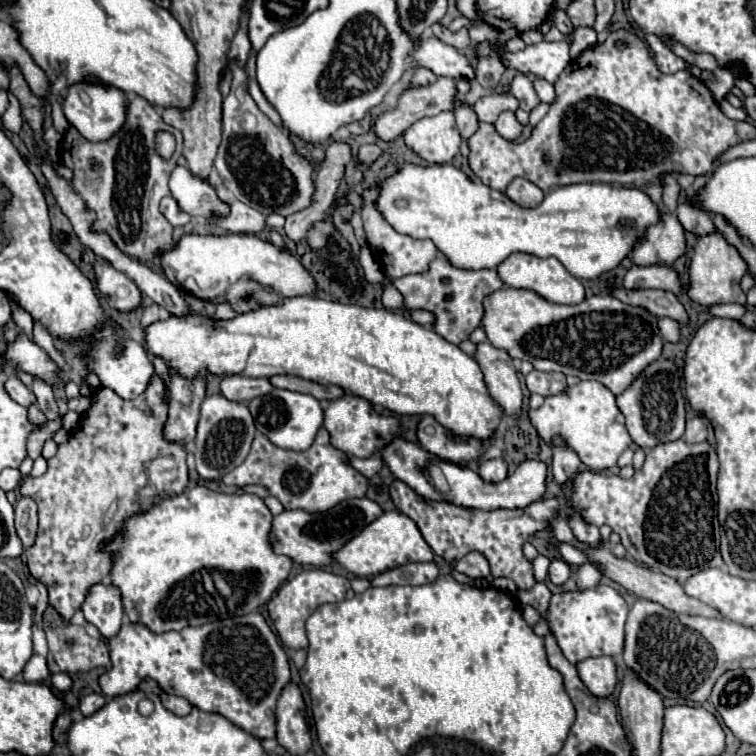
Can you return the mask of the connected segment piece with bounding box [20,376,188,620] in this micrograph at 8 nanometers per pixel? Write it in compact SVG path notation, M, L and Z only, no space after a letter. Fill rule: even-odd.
M154 376L148 390L134 398L122 400L110 388L102 388L88 412L82 418L78 430L70 434L66 444L60 444L54 458L48 460L48 470L40 478L24 478L20 484L20 494L34 498L38 504L40 528L32 548L26 550L26 562L30 574L48 586L50 604L70 620L72 614L86 600L88 588L92 584L102 582L110 574L108 554L100 550L118 530L122 530L122 522L130 518L130 514L142 514L142 510L150 510L150 506L158 504L162 498L172 498L184 492L188 484L188 466L186 466L186 450L182 444L170 444L162 438L162 428L168 416L168 404L164 398L164 382L160 376Z

